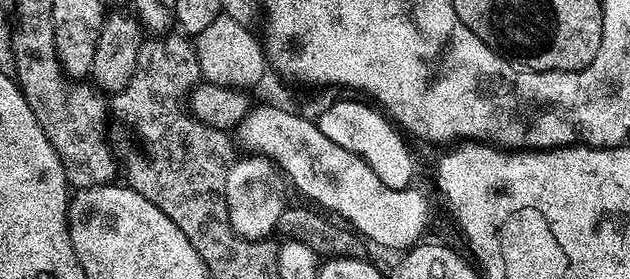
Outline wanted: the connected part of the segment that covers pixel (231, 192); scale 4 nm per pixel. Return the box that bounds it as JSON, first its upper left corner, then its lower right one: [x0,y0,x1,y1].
[225,154,285,240]

